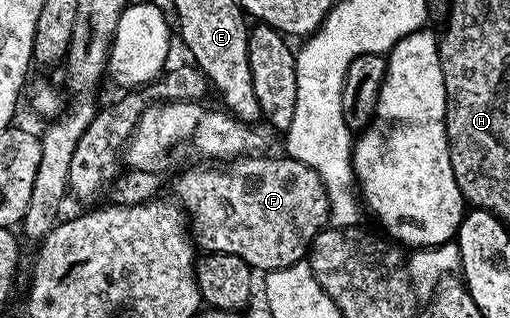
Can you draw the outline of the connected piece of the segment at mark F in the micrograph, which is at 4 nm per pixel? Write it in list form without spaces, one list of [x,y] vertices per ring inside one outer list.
[[[286,155],[264,160],[262,172],[255,176],[187,169],[174,179],[173,193],[188,215],[192,242],[202,252],[232,253],[255,271],[289,267],[304,260],[311,240],[329,221],[329,203],[317,171]]]

